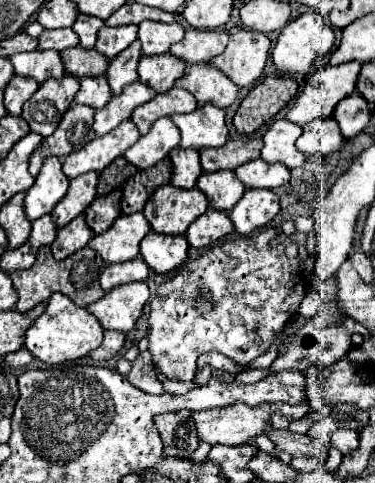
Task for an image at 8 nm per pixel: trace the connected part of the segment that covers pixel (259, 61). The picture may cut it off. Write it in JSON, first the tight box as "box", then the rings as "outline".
{"box":[211,31,271,87],"outline":[[[237,31],[229,37],[229,43],[219,57],[211,63],[223,71],[235,85],[251,87],[263,73],[271,41],[265,33]]]}

